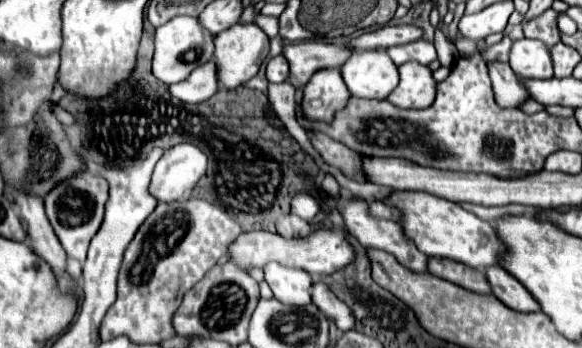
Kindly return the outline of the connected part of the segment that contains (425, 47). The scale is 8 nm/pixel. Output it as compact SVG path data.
M413 41L409 45L401 45L401 47L391 47L391 49L385 49L385 53L393 59L395 65L403 65L407 61L419 61L423 65L429 65L431 61L437 59L437 51L433 47L433 43L429 41Z

